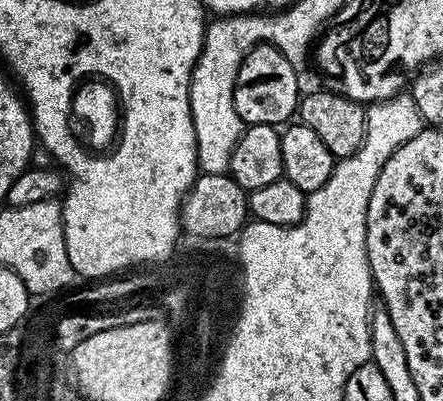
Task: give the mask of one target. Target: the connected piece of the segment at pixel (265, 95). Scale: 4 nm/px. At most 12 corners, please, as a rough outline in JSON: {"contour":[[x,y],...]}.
{"contour":[[272,43],[247,51],[234,89],[246,126],[279,127],[301,98],[296,64]]}

